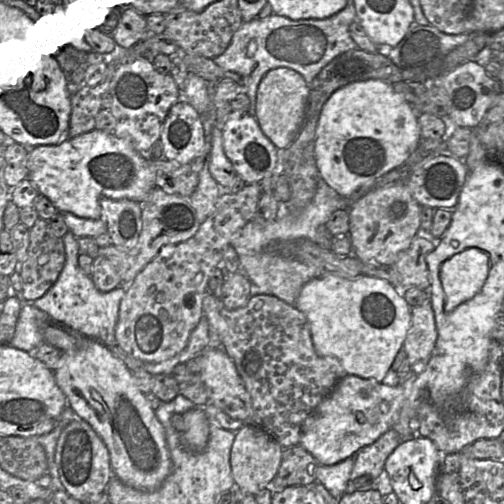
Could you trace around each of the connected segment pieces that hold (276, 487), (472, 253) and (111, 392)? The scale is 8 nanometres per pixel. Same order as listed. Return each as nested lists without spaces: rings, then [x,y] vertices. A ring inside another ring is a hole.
[[[302,446],[285,448],[275,478],[269,482],[273,491],[282,491],[290,486],[312,486],[317,480],[317,470],[321,464]]]
[[[468,248],[441,265],[440,280],[446,297],[446,312],[453,311],[479,293],[487,278],[488,267],[488,256],[477,248]]]
[[[86,338],[79,349],[62,351],[54,376],[75,417],[89,423],[107,446],[114,476],[138,491],[157,490],[172,468],[165,430],[125,363],[102,342]]]

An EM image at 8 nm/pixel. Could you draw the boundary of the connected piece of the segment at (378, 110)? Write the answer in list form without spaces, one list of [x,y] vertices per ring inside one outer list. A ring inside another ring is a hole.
[[[370,79],[347,84],[336,91],[322,106],[316,126],[314,156],[323,181],[340,197],[350,200],[359,188],[402,165],[418,148],[417,113],[394,90],[393,84]]]

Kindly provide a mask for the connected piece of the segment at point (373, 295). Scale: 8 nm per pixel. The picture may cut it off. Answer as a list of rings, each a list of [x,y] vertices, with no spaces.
[[[332,274],[314,278],[302,287],[294,306],[306,316],[313,346],[319,355],[339,361],[347,375],[378,383],[383,383],[411,326],[412,308],[404,299],[402,289],[394,287],[386,280],[364,274],[353,279]]]

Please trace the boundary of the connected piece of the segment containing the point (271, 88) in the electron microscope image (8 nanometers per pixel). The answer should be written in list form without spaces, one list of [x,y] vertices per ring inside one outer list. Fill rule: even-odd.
[[[287,67],[269,69],[261,78],[256,93],[256,120],[263,134],[277,149],[290,146],[304,118],[309,85],[295,70]]]

